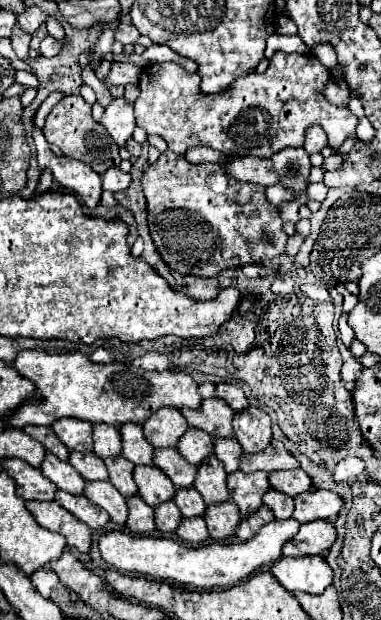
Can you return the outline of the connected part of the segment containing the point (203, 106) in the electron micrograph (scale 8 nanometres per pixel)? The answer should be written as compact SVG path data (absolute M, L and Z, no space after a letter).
M276 52L270 58L270 64L266 72L262 74L246 74L236 78L236 82L220 94L202 94L200 92L200 76L188 74L182 66L174 62L162 62L162 64L148 64L142 68L140 74L140 96L134 102L136 112L136 124L146 130L148 134L158 134L166 140L168 148L176 154L184 154L188 148L194 146L208 146L214 148L226 156L258 156L258 158L270 158L282 148L288 146L302 146L304 144L304 130L308 126L322 126L328 134L328 146L332 150L340 148L346 138L356 134L358 118L348 110L348 106L336 106L326 96L324 90L330 82L330 70L320 64L320 60L312 54L284 54Z

